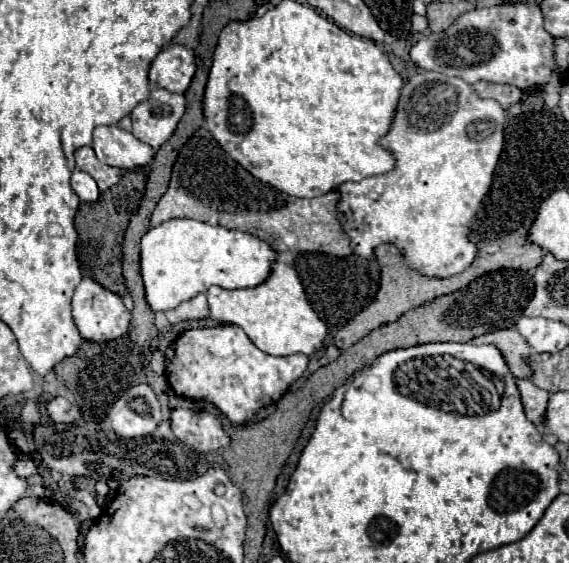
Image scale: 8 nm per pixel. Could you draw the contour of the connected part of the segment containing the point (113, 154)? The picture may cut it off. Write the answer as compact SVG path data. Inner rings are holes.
M97 126L93 132L91 148L103 164L121 170L145 166L155 156L149 144L137 140L131 132L125 132L117 126Z

